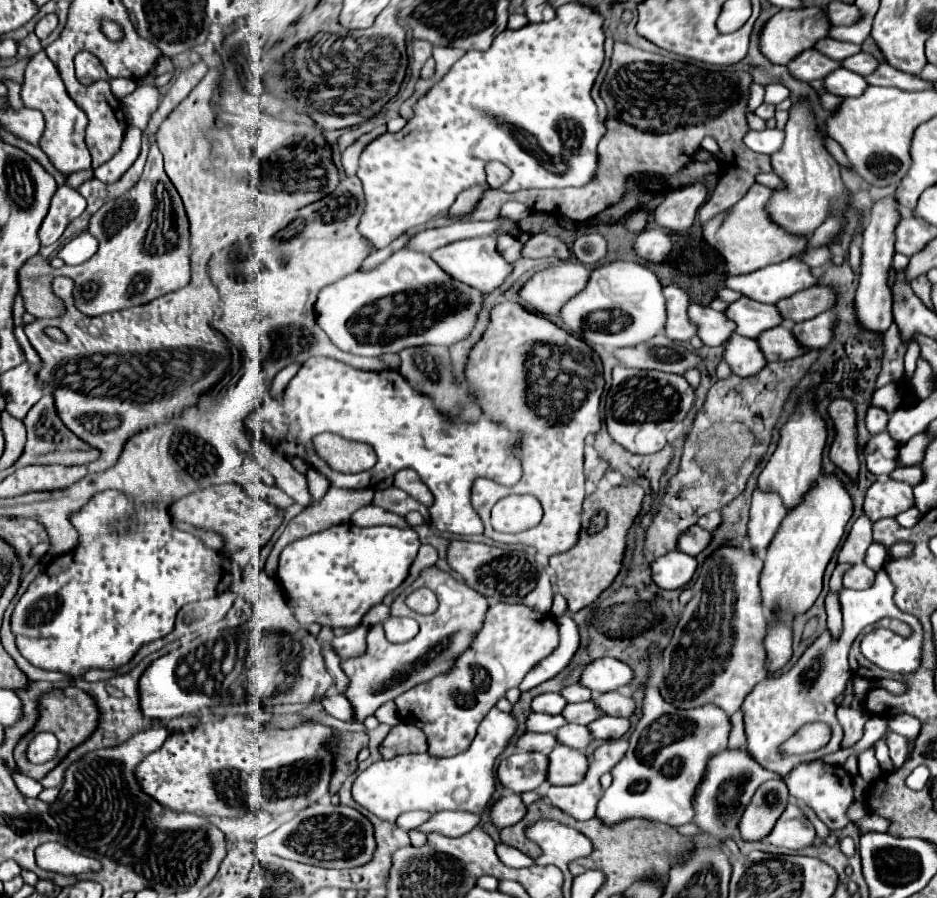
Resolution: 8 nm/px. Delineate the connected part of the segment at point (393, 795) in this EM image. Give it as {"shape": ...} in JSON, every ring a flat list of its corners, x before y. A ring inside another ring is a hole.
{"shape":[[492,707,482,719,478,733,466,753,448,759,430,757,428,753,408,753,388,761,380,759,356,777,352,785,352,797,356,803,384,821,396,821,396,817,404,811,482,813,494,793,494,759,504,751,506,743,514,735,514,729,516,719,510,713]]}

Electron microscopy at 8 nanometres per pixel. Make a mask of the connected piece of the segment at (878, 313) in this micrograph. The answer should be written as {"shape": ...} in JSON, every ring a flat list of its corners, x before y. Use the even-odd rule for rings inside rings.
{"shape":[[894,195,884,197,874,203,870,223,864,229,862,237,862,265,860,265,860,285,854,299,854,311,858,327,864,331,872,331,878,335,884,335,888,327,892,325,892,297,888,287,888,269,892,265,894,255,894,227,898,225,898,219,902,217,902,207]]}

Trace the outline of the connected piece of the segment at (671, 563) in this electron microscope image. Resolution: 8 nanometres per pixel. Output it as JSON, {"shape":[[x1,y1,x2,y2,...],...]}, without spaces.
{"shape":[[670,551,662,555,662,559,654,561,650,567,652,567,652,579,654,583,658,583,658,587,680,589,692,579,696,571,696,559,682,551]]}

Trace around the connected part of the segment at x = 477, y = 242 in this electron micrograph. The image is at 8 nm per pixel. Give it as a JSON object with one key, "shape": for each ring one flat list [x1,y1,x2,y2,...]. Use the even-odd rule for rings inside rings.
{"shape":[[472,237,472,239,460,239,450,245,444,245,432,253,432,259,452,277,460,283,466,283,468,287,474,287,482,293,488,293,496,289,506,275,510,273,510,263,502,259,502,255,496,251,496,237],[466,247,466,251,462,251]]}

